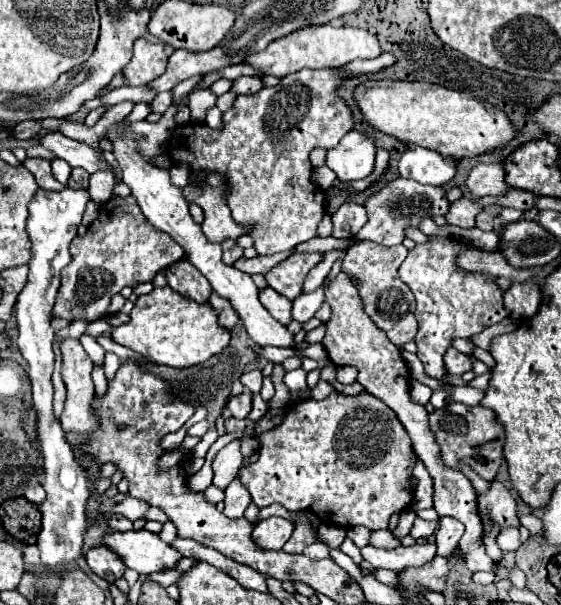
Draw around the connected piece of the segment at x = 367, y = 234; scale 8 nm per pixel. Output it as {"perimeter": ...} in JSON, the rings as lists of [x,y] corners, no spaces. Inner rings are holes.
{"perimeter":[[[396,179],[392,183],[388,183],[386,187],[382,187],[376,195],[372,195],[366,201],[366,211],[368,211],[368,223],[354,235],[356,239],[364,239],[364,241],[374,241],[386,247],[392,245],[400,245],[404,241],[404,229],[410,225],[418,225],[424,217],[432,217],[432,215],[446,215],[450,201],[446,199],[446,191],[442,187],[428,187],[428,185],[420,185],[412,179]]]}

